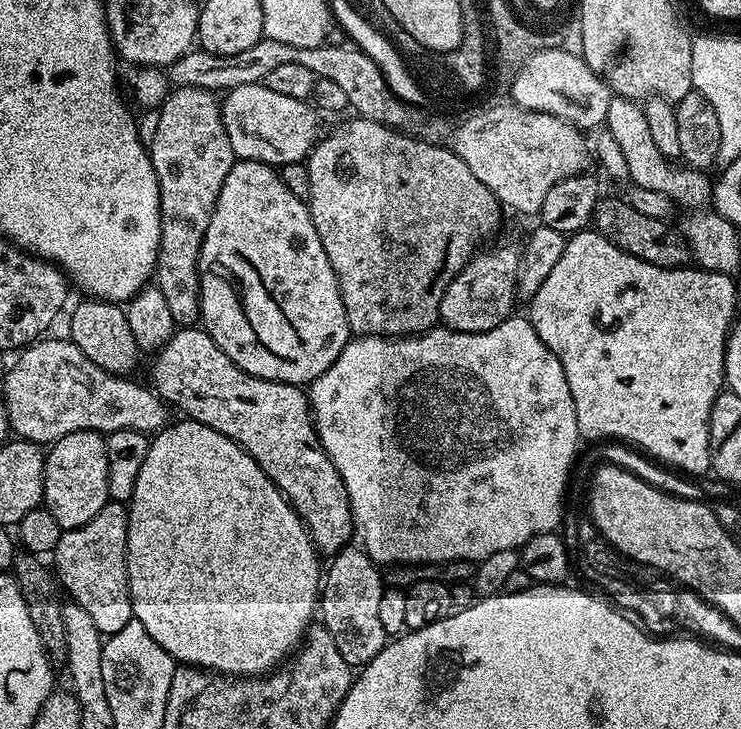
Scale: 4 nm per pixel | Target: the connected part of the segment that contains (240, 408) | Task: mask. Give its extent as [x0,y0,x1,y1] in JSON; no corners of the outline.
[151,326,353,554]

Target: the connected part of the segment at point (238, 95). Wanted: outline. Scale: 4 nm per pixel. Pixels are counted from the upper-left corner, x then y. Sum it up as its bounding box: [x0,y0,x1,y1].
[220,82,322,166]

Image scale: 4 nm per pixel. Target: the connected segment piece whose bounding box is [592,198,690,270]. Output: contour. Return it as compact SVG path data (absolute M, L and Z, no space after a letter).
M623 198L597 200L596 208L592 212L592 224L603 239L614 242L616 248L645 264L662 266L666 270L680 270L687 265L684 263L689 263L688 241L677 229L675 232L671 228L673 225L669 221L638 214L638 210L634 210L634 206L630 206Z

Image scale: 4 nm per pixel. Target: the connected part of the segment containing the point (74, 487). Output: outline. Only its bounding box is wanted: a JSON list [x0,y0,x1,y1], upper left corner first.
[44,430,110,530]

